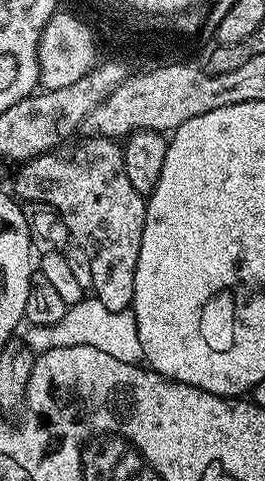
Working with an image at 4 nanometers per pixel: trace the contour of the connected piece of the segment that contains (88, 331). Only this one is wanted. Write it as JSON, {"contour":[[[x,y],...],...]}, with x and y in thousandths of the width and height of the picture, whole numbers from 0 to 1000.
{"contour":[[[321,615],[294,632],[260,636],[249,657],[234,657],[219,674],[109,676],[102,684],[98,719],[121,732],[328,719],[355,707],[358,717],[389,719],[408,738],[430,740],[430,748],[525,755],[543,742],[536,707],[521,707],[513,661],[494,642],[415,649],[415,640],[400,640],[400,632],[385,632],[358,615]]]}

